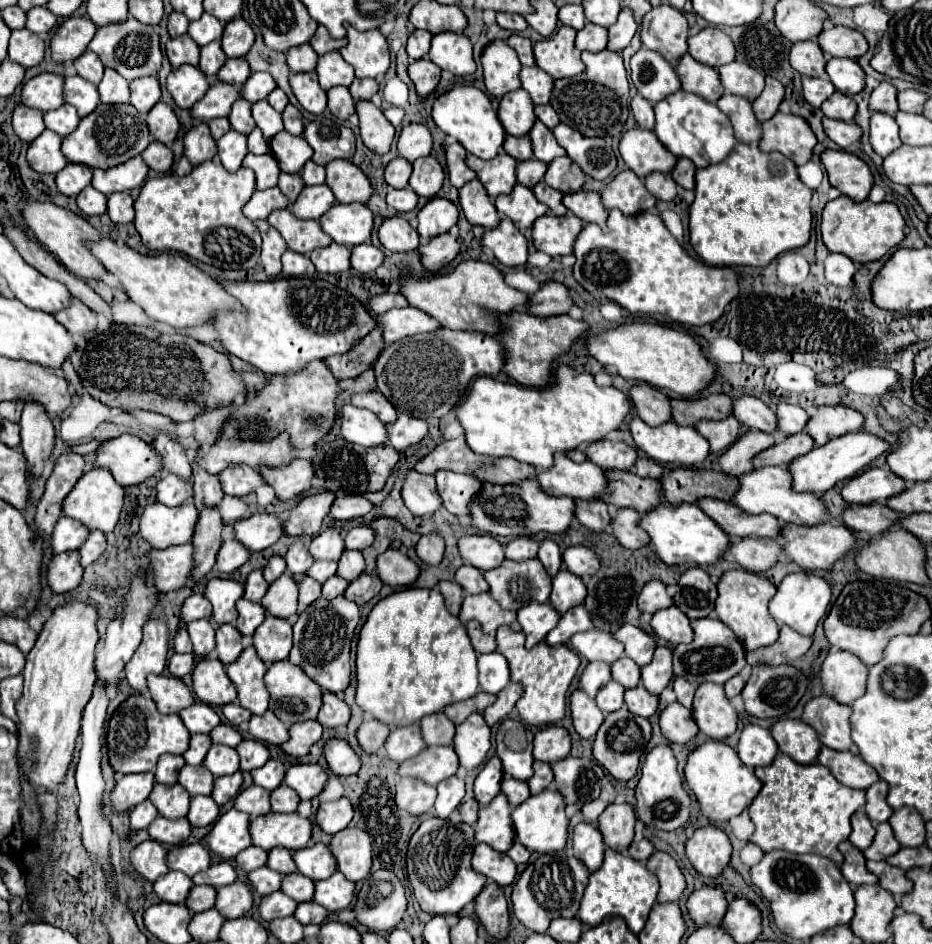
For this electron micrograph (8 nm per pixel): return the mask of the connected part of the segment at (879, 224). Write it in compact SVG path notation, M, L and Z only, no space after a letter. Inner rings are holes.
M841 195L839 199L825 205L821 235L831 253L843 253L851 261L869 263L879 261L893 247L901 245L901 241L905 239L905 219L895 203L873 203L869 199L865 199L863 203L855 203L849 197Z

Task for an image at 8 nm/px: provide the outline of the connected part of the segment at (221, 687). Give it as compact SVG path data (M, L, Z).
M203 659L193 669L193 691L207 705L227 705L237 699L235 685L219 659Z

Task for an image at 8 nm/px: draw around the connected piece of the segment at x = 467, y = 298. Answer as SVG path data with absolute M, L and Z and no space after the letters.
M463 261L449 273L437 273L429 277L405 277L399 293L409 301L409 305L421 309L433 319L439 321L441 327L461 329L461 331L479 331L495 335L499 331L499 323L495 315L483 313L483 309L509 313L515 307L527 303L527 295L509 287L503 281L501 271L483 261Z

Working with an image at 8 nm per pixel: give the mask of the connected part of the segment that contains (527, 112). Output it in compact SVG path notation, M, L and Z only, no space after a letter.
M523 89L503 95L497 117L499 117L501 125L505 127L507 135L515 135L515 137L527 135L527 131L531 131L533 123L537 121L535 105L531 103L531 97Z

